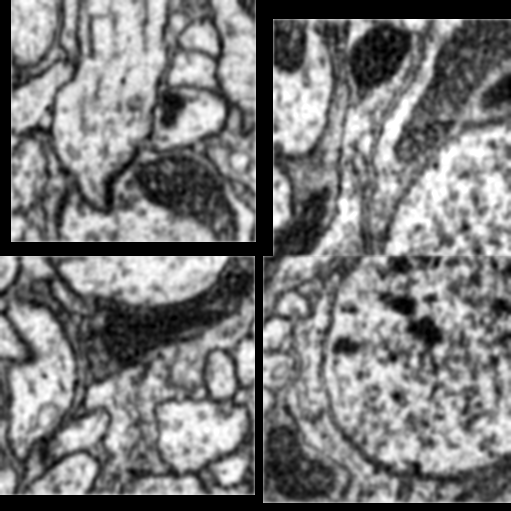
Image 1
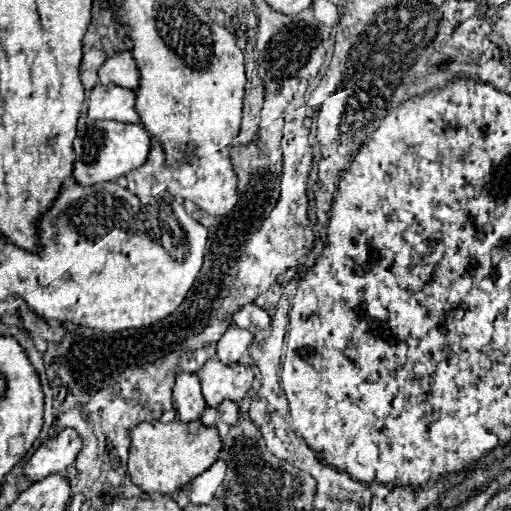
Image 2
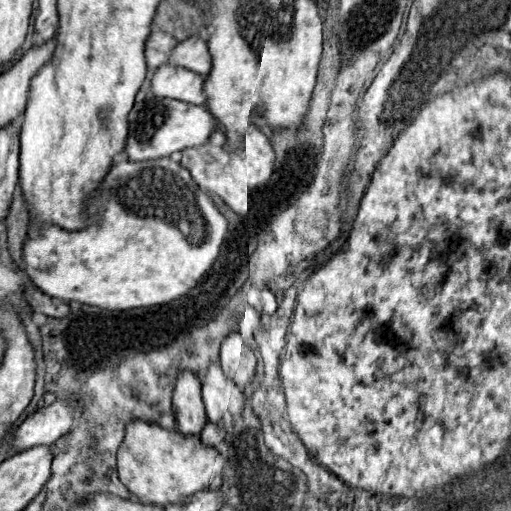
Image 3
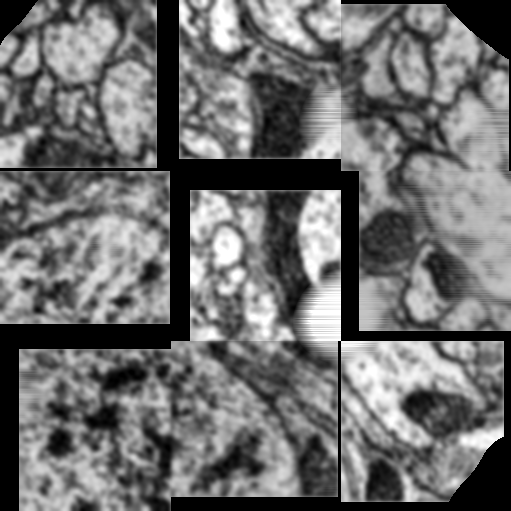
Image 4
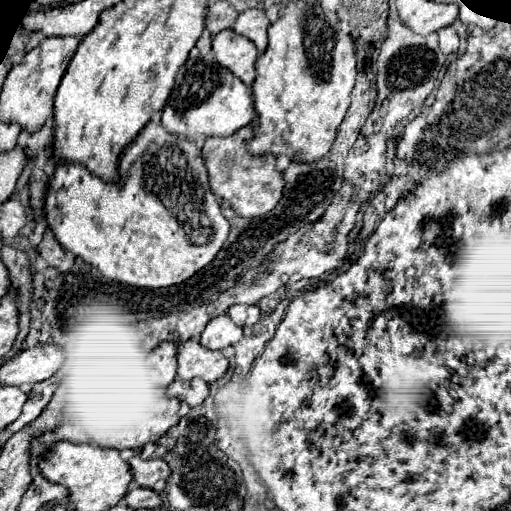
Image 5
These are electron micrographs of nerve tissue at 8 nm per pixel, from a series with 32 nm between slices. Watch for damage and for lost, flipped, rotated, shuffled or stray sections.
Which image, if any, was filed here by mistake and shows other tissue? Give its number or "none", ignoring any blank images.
none

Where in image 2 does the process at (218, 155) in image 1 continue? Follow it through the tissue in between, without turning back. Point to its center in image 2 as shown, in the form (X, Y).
(203, 175)

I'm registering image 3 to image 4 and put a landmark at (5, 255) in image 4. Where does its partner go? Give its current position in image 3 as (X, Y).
(365, 483)

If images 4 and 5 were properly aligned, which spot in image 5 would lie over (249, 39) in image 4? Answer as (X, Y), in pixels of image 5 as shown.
(30, 345)

